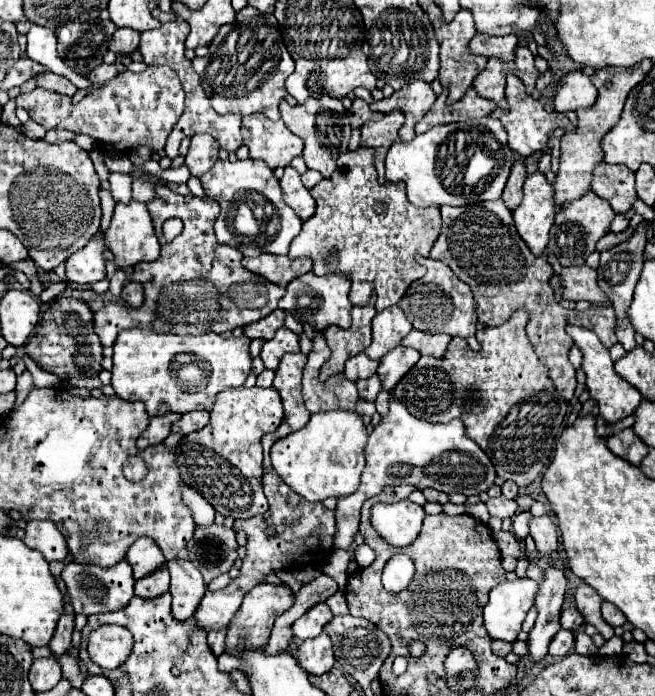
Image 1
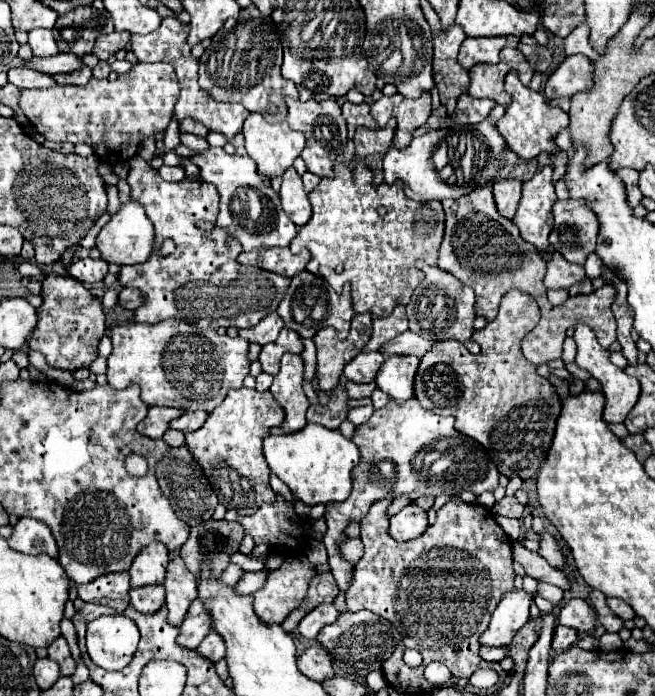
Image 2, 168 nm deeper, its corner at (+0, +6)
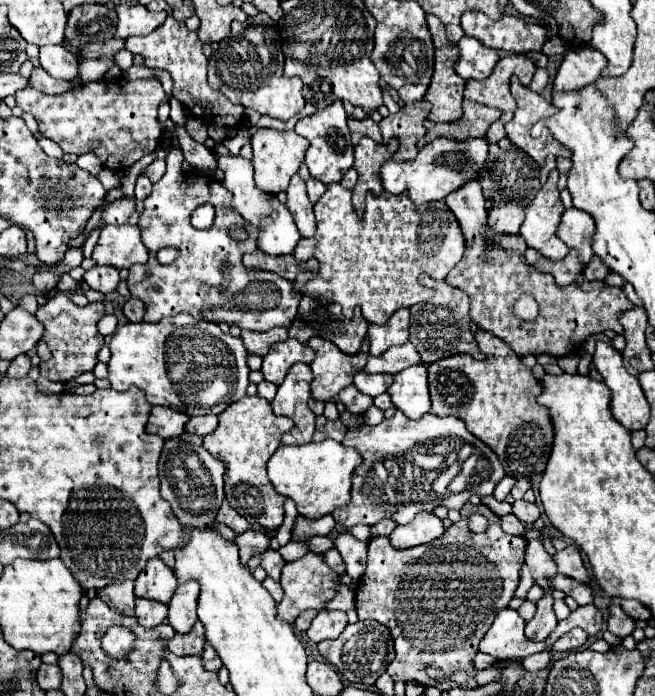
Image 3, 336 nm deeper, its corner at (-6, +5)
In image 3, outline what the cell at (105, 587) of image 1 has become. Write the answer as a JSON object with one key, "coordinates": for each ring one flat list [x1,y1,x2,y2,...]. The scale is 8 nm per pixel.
{"coordinates":[[133,581,125,583,113,583,97,591,97,597,101,597,111,609,115,609,121,615,133,615,135,611,135,595,133,595]]}

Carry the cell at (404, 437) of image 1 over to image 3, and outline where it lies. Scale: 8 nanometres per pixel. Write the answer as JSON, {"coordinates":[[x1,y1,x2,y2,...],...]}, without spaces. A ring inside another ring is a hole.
{"coordinates":[[395,411,391,419,383,419,379,425,361,425,355,429,349,429,345,439,345,445,355,447,361,451,363,463,355,469,353,475,353,489,351,489,351,501,345,509,335,509,331,515,337,523,345,527,353,525,375,525,383,517,393,517,399,525,405,525,417,515,419,511,433,511,437,505,445,505,447,509,461,509,471,495,487,497,493,495,495,485,505,477,505,471,497,459,497,455,475,435,471,435,463,423,463,419,457,417,437,417,433,413,425,413,419,421,411,421,403,415,403,411],[443,439,443,445,447,451,455,451,457,467,453,467,455,477,463,471,471,469,471,475,467,479,467,485,459,493,451,493,447,487,451,483,451,477,443,477,445,471,431,483,425,479,425,475,407,475,407,465,415,465,411,453,425,453,425,447,429,447,429,441]]}

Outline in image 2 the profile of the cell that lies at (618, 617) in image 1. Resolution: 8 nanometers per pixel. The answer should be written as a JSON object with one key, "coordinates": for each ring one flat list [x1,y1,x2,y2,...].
{"coordinates":[[607,598,607,604,609,604,609,608,611,608,621,620,633,620,633,618,635,618,635,610,633,610,629,604,625,604,623,600,619,600,619,598]]}

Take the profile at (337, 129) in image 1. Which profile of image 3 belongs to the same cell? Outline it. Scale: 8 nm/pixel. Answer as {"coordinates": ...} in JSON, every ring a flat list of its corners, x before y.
{"coordinates":[[337,99,335,103,317,109,313,115,303,117,297,121,295,131,309,139,309,149,305,155,305,163,309,167,311,177,323,181,323,183,335,183,341,181,343,173,353,165,353,145,351,145,351,135,349,135,349,127,347,127,347,115,343,111,341,101]]}

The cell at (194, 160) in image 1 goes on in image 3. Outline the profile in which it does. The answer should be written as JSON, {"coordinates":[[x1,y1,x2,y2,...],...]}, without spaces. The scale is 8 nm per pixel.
{"coordinates":[[189,117,189,121,185,123,185,129,191,135,191,139,195,139,197,143,205,143,205,139,207,139,207,125,201,119]]}

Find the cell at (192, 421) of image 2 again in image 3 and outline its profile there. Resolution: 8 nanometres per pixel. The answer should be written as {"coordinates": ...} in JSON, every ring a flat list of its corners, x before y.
{"coordinates":[[203,415,203,417,191,417,189,423,185,425,185,431,191,435,207,435,215,431,217,427,217,415]]}

